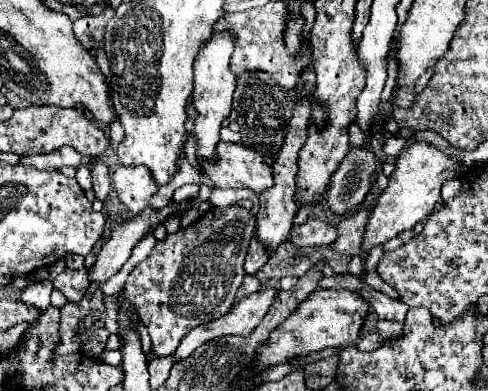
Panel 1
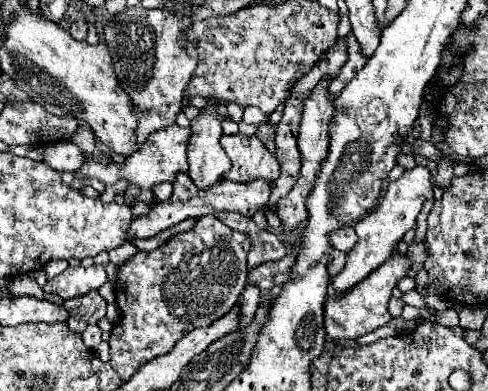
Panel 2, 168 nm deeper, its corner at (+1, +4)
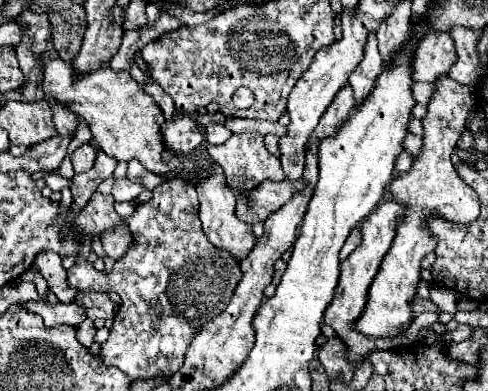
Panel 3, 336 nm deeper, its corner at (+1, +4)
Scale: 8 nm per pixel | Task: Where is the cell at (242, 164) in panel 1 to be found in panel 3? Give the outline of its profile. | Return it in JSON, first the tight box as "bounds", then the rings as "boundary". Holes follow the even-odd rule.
{"bounds":[208,130,284,192],"boundary":[[[248,130],[242,134],[232,134],[232,138],[228,138],[224,144],[220,146],[208,146],[208,154],[210,158],[222,166],[224,176],[226,176],[226,184],[234,190],[234,192],[246,192],[256,188],[260,182],[264,180],[284,180],[284,172],[280,166],[280,158],[276,158],[274,154],[270,154],[264,146],[264,138],[262,134]]]}

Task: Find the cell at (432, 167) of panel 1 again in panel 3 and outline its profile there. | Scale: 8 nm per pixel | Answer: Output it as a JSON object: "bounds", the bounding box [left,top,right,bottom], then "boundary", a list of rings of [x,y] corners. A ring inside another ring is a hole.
{"bounds":[324,200,404,364],"boundary":[[[388,200],[382,202],[364,222],[362,222],[362,244],[340,264],[340,280],[336,286],[336,294],[330,302],[330,306],[324,312],[324,322],[336,332],[336,336],[346,344],[348,348],[348,360],[352,364],[360,364],[362,358],[374,350],[390,350],[392,342],[384,340],[384,338],[368,338],[362,336],[360,332],[354,330],[354,320],[358,320],[358,316],[362,316],[362,308],[366,306],[366,292],[380,268],[380,262],[384,258],[384,254],[388,252],[388,248],[392,246],[392,240],[396,236],[396,222],[398,218],[402,218],[404,214],[404,206]]]}

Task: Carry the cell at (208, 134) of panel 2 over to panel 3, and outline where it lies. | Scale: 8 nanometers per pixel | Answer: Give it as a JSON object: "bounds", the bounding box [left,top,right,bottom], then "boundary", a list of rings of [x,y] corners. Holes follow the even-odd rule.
{"bounds":[198,162,254,262],"boundary":[[[208,162],[208,168],[214,170],[214,176],[210,176],[208,180],[198,182],[198,198],[200,198],[200,220],[202,220],[202,230],[208,236],[208,240],[220,248],[220,250],[228,250],[238,262],[242,258],[246,258],[254,246],[254,234],[252,234],[252,226],[238,220],[236,216],[236,194],[226,186],[226,178],[222,168],[216,162]]]}

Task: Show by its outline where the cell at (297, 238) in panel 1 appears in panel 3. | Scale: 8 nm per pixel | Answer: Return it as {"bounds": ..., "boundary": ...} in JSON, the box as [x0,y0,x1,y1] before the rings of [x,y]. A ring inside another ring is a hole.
{"bounds":[340,228,362,260],"boundary":[[[354,228],[354,230],[350,232],[350,236],[348,236],[346,244],[344,244],[344,246],[342,246],[342,250],[340,250],[340,260],[346,260],[346,258],[348,258],[348,256],[358,248],[360,240],[362,240],[362,234],[360,234],[360,230],[358,230],[358,228]]]}

